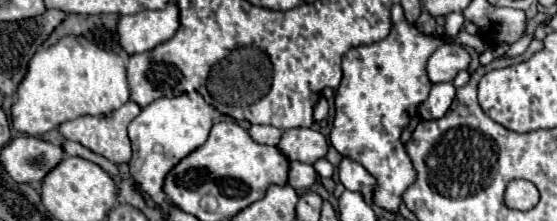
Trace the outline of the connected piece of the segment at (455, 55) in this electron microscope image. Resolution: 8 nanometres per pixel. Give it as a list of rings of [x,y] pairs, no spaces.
[[[442,44],[432,52],[432,56],[426,64],[426,72],[428,72],[428,78],[432,84],[452,82],[452,78],[460,70],[466,70],[468,64],[470,64],[470,56],[462,46]]]

